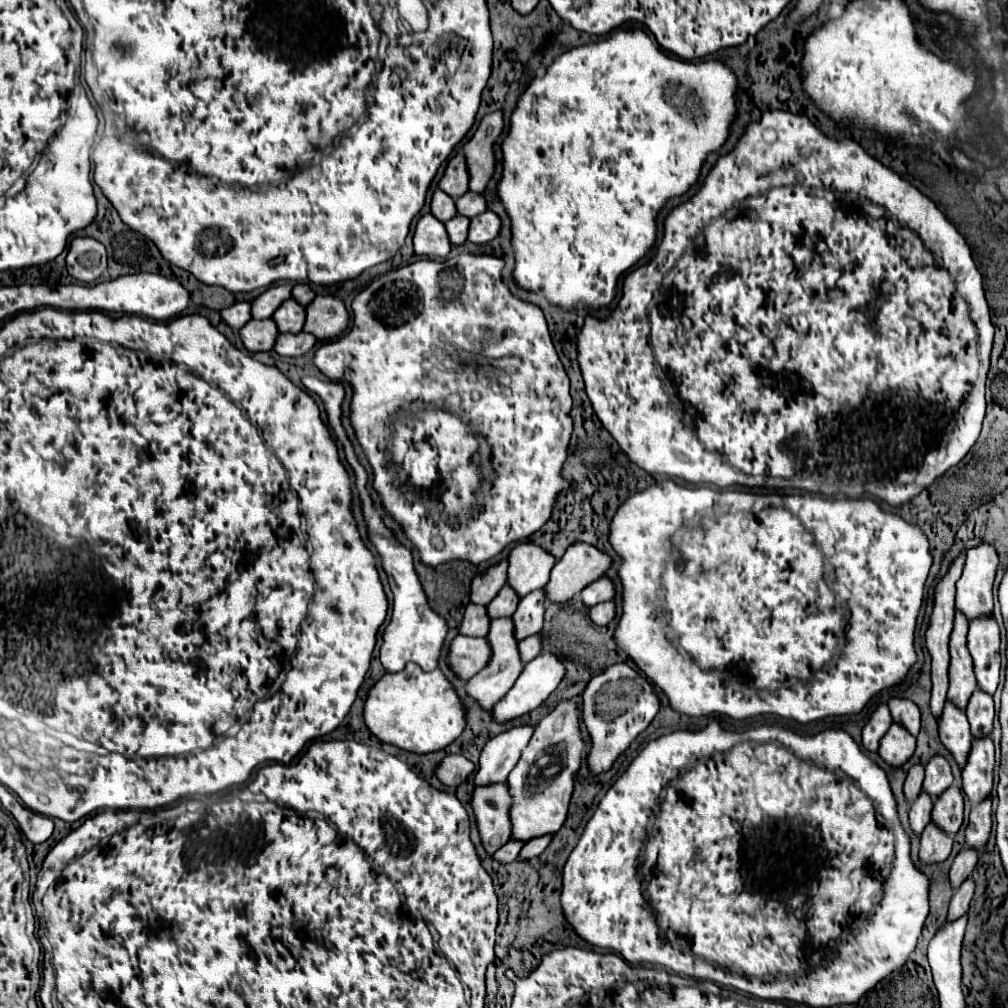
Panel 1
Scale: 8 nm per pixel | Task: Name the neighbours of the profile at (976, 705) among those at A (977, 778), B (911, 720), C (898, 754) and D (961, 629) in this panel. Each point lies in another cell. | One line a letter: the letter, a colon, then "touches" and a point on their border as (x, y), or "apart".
A: touches (981, 738)
B: apart
C: apart
D: touches (969, 698)

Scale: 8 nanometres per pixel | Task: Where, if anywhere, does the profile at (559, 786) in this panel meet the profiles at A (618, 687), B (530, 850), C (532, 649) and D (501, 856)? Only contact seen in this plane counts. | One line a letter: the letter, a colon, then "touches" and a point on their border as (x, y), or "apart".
A: touches (580, 718)
B: touches (537, 837)
C: apart
D: touches (518, 840)

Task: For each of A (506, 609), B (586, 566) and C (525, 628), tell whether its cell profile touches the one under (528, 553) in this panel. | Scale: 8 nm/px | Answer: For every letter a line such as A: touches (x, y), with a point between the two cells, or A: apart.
A: touches (513, 591)
B: touches (549, 574)
C: touches (531, 592)

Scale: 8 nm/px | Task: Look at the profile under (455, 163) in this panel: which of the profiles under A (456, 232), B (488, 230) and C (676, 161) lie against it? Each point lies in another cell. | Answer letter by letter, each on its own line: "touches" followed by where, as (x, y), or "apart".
A: apart
B: apart
C: apart

